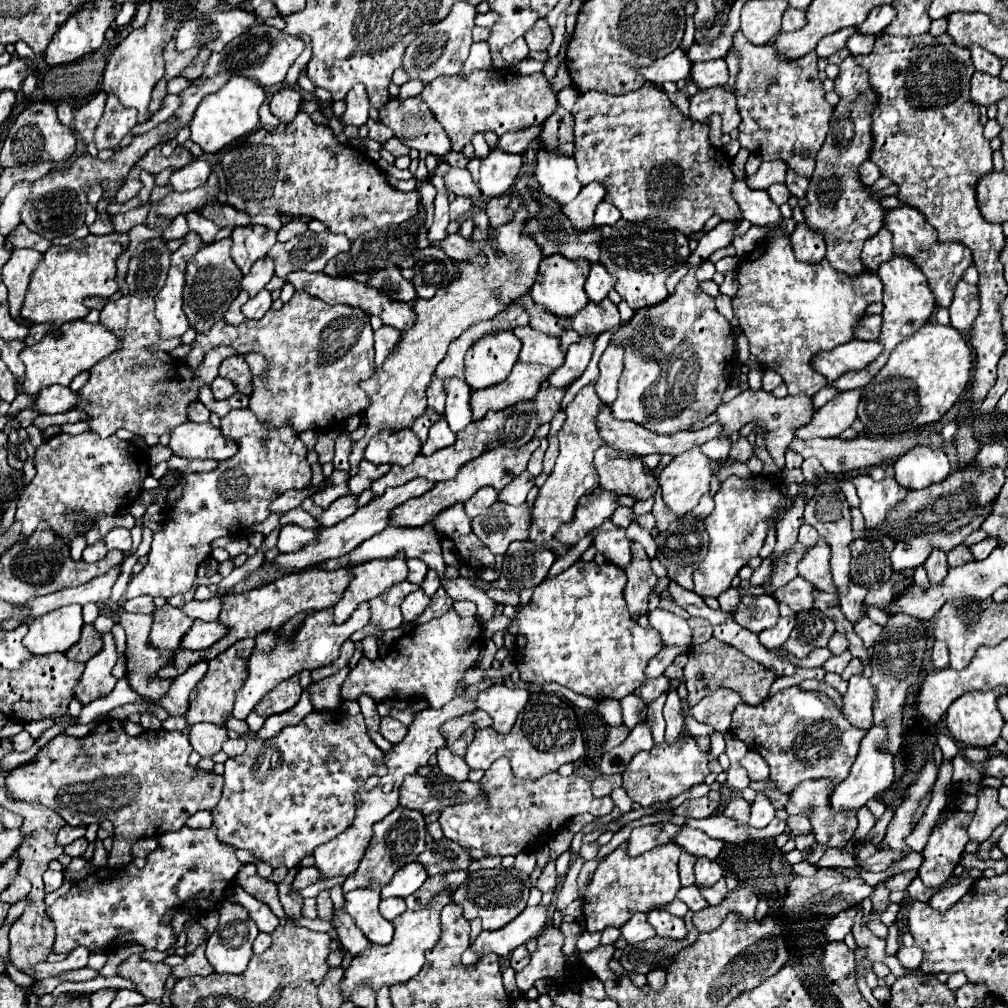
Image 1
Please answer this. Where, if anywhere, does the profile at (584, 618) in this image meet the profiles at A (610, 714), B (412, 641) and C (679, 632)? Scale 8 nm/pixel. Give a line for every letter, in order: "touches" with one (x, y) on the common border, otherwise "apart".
A: touches (609, 698)
B: apart
C: touches (660, 635)

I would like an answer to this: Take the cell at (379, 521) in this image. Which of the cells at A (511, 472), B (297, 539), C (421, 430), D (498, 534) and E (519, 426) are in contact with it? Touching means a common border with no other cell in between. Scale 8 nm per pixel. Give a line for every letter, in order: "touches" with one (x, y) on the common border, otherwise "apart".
A: touches (407, 500)
B: touches (305, 546)
C: apart
D: apart
E: touches (404, 483)

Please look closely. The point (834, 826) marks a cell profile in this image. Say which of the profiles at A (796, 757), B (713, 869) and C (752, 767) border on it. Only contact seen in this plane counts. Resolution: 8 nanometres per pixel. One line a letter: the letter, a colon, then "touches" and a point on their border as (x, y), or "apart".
A: touches (811, 779)
B: apart
C: apart

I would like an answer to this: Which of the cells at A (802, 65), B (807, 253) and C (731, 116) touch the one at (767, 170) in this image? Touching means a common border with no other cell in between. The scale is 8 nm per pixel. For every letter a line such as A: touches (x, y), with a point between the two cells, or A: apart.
A: touches (777, 159)
B: apart
C: apart

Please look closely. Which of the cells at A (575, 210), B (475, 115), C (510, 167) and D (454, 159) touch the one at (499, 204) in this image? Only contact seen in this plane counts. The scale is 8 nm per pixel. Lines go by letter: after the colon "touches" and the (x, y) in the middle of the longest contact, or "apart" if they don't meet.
A: apart
B: apart
C: touches (496, 195)
D: apart

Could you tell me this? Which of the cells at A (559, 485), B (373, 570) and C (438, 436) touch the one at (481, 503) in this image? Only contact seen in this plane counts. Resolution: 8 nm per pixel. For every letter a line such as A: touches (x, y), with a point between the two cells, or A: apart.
A: apart
B: apart
C: apart

